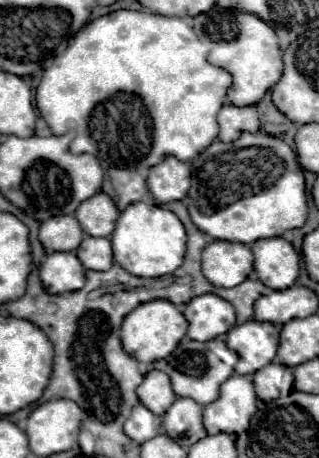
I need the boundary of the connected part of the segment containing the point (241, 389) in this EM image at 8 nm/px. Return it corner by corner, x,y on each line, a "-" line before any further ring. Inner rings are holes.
231,375
225,385
221,385
219,397
205,405
203,425
209,435
239,435
249,427
249,421
257,411
257,397
251,379
251,375

